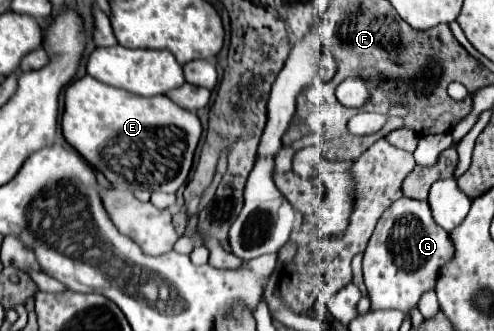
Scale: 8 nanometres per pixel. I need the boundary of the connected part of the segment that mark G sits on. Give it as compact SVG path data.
M409 197L397 199L379 219L363 253L363 279L371 309L399 309L409 315L419 297L435 287L437 271L453 257L449 233L433 223L427 201Z

